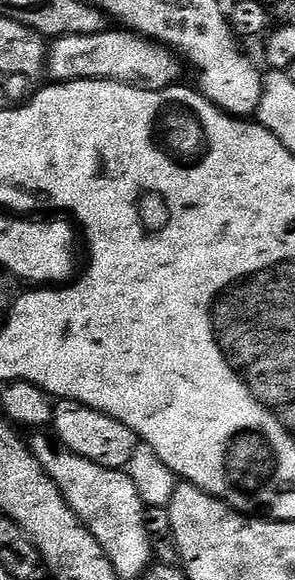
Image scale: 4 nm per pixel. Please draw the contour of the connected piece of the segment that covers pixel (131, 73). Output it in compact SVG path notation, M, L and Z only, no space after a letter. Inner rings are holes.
M106 28L102 34L68 34L66 38L56 39L47 50L47 74L53 82L78 82L90 78L166 90L180 79L177 77L181 74L181 66L182 59L168 46L124 28Z

